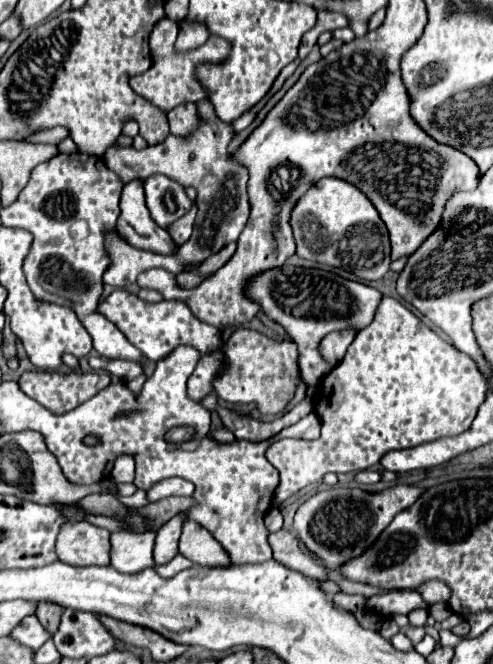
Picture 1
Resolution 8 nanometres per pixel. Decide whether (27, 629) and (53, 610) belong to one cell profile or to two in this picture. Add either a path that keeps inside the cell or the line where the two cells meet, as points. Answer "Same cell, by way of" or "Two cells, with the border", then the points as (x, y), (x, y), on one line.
Two cells, with the border (35, 615), (38, 617), (40, 624), (42, 624), (42, 626), (48, 632), (50, 632), (51, 635), (53, 635)

